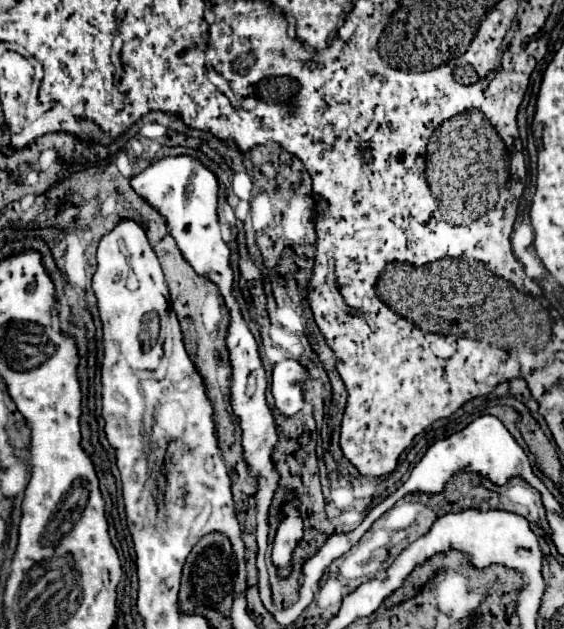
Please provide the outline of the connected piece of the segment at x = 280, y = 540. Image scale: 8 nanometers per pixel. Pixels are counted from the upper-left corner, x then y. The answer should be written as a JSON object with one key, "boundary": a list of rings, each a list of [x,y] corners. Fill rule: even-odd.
{"boundary":[[[293,509],[291,515],[285,519],[285,523],[281,525],[281,529],[279,529],[277,535],[275,535],[275,545],[273,545],[273,555],[271,555],[271,557],[273,557],[273,563],[279,567],[279,573],[281,573],[281,567],[287,567],[287,559],[291,557],[291,549],[299,543],[301,535],[303,535],[303,519],[301,519],[299,511]]]}

